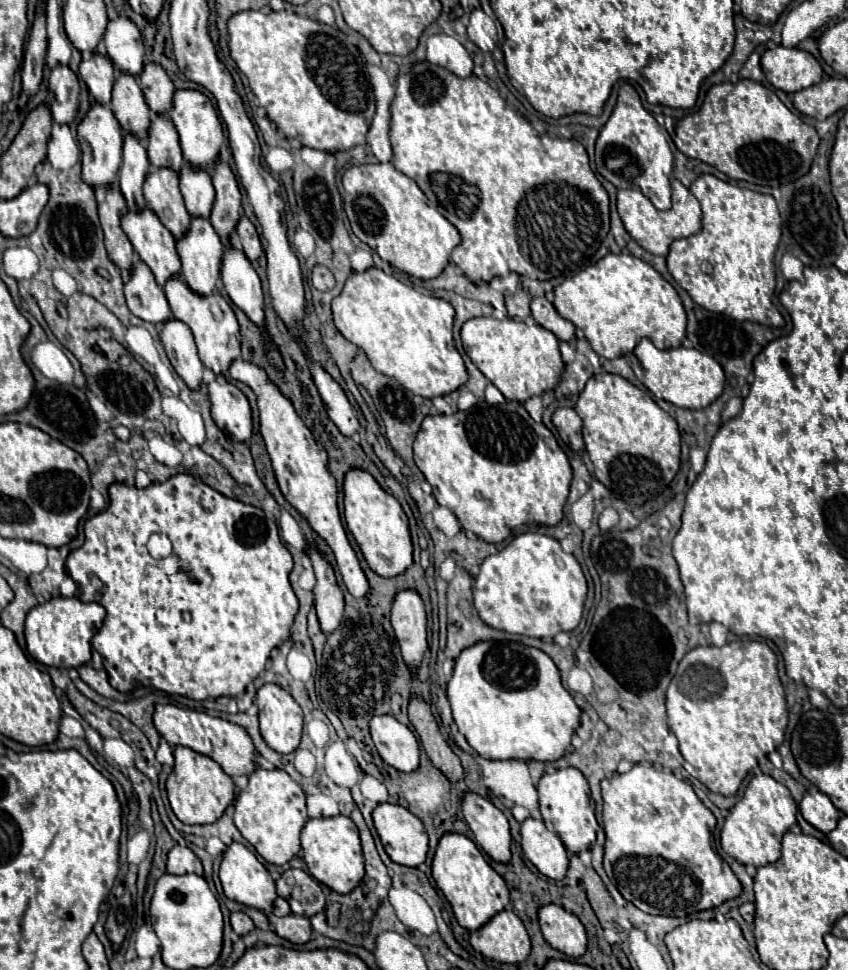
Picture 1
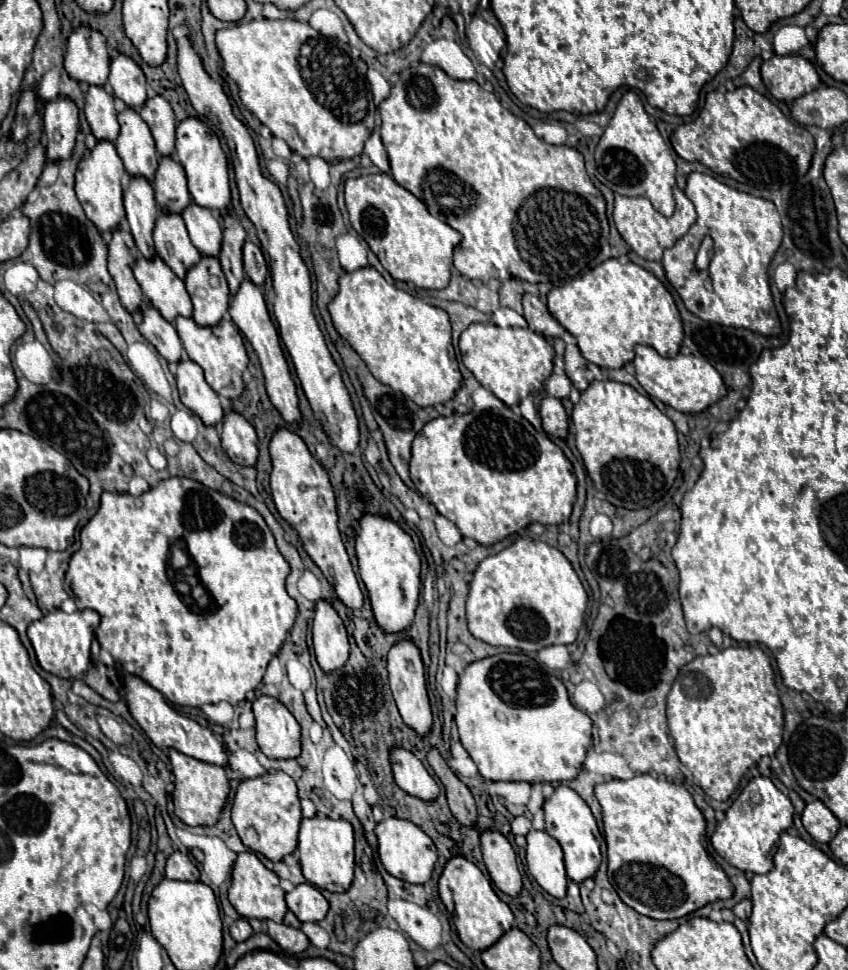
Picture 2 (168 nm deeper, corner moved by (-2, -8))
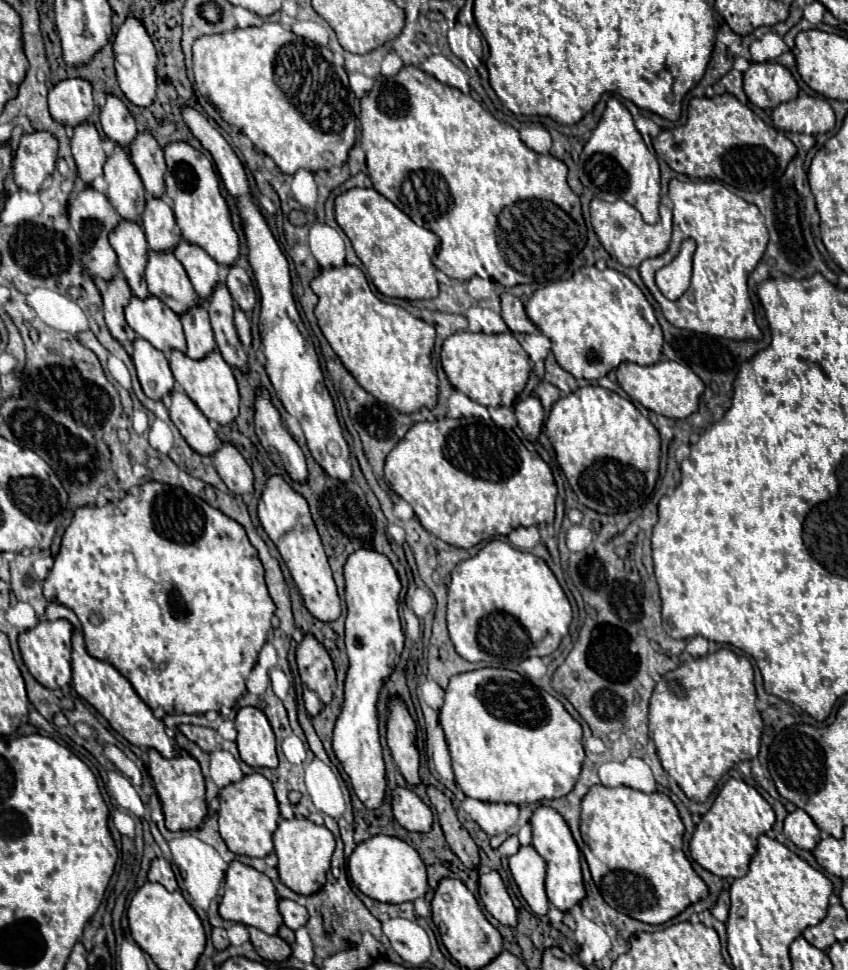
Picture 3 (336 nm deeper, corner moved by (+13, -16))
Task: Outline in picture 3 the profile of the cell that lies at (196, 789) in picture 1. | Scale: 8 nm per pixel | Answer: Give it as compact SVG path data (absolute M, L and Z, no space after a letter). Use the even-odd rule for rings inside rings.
M148 750L148 774L156 788L156 794L162 804L162 812L166 818L166 828L170 832L180 830L196 830L206 816L206 798L204 798L204 776L200 772L200 764L194 756L182 752L174 758L164 758L158 750Z

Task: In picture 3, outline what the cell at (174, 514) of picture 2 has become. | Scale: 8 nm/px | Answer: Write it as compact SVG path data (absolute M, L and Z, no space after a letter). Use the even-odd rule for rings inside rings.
M144 482L138 486L134 492L128 492L124 500L112 504L108 502L106 506L84 506L74 512L74 518L70 526L66 528L60 544L60 552L54 558L54 566L48 572L44 580L44 598L48 602L58 602L68 606L70 610L76 612L82 630L84 630L84 640L86 640L86 650L90 656L110 662L136 690L136 694L152 708L160 708L166 714L172 712L184 712L184 714L206 714L210 710L220 712L222 708L232 708L236 700L246 692L246 676L256 664L258 652L264 646L268 638L268 630L272 628L272 618L274 618L274 602L268 594L266 582L264 582L264 568L260 564L256 548L248 542L248 536L244 528L222 514L220 510L212 508L206 504L202 498L188 494L182 488L174 488L162 482Z

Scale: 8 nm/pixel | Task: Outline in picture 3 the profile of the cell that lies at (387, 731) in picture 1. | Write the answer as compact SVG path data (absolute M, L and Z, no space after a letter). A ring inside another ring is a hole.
M398 786L392 794L392 808L396 822L408 832L430 832L432 812L412 790Z

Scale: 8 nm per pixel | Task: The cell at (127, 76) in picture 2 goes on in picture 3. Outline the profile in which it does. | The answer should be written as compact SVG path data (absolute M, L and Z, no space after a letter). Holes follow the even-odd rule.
M108 94L106 96L106 104L102 108L100 114L100 122L102 122L102 130L104 134L120 148L124 148L126 152L130 152L130 144L136 138L138 130L136 130L136 122L132 118L132 114L128 112L128 108L114 96Z

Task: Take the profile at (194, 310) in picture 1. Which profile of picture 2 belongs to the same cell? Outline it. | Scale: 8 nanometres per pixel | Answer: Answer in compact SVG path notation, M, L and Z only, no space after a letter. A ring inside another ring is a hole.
M179 316L179 320L175 320L175 330L183 342L187 356L203 368L207 384L219 396L225 396L225 398L241 396L241 392L243 392L243 370L247 368L249 358L247 358L243 338L241 338L237 326L231 320L223 318L223 320L219 320L219 324L215 324L215 328L203 328L203 326L195 324L193 318Z

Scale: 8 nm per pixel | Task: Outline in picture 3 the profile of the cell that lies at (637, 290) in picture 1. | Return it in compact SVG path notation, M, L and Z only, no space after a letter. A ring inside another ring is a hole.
M578 268L568 280L538 288L526 304L528 318L552 342L556 362L574 378L598 380L628 360L640 366L656 364L662 354L662 328L642 290L612 268Z

